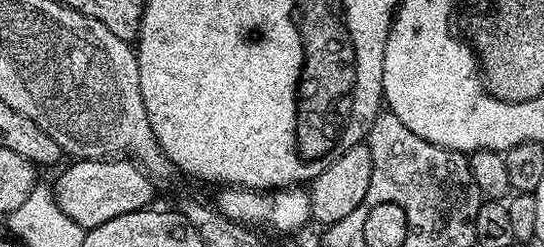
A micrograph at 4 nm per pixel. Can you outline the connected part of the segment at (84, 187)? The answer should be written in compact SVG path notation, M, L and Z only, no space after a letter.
M73 159L71 163L69 168L59 169L60 177L57 178L56 184L54 183L56 201L64 214L74 218L74 222L78 222L78 226L86 230L102 226L102 222L110 222L110 218L118 218L118 214L137 212L153 203L154 181L131 159Z

